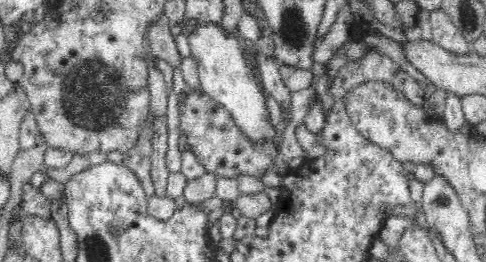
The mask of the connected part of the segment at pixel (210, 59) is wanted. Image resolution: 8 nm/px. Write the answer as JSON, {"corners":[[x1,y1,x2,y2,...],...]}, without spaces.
{"corners":[[198,21,199,25,187,34,189,49,197,61,199,83,211,98,225,106,247,135,251,138,274,137,275,128,268,127,263,114,265,99,254,80,254,75,244,55,244,48,237,38,227,34,217,21]]}

